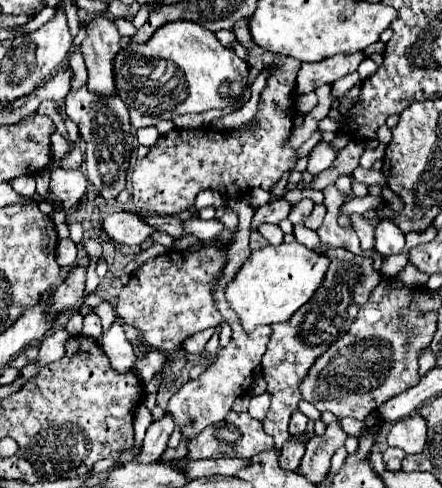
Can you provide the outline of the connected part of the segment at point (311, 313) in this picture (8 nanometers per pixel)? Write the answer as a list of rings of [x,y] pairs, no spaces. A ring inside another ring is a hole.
[[[330,248],[326,250],[326,256],[330,258],[330,266],[326,270],[326,278],[322,286],[318,288],[318,294],[294,314],[290,322],[272,326],[272,338],[268,342],[268,350],[262,356],[262,374],[268,382],[270,392],[270,410],[264,418],[264,430],[274,438],[274,448],[280,450],[288,434],[288,420],[292,412],[296,410],[302,394],[298,386],[302,384],[302,378],[306,378],[310,366],[338,340],[346,330],[350,330],[360,306],[368,302],[372,290],[382,280],[380,272],[374,268],[372,258],[352,254],[346,248]]]

